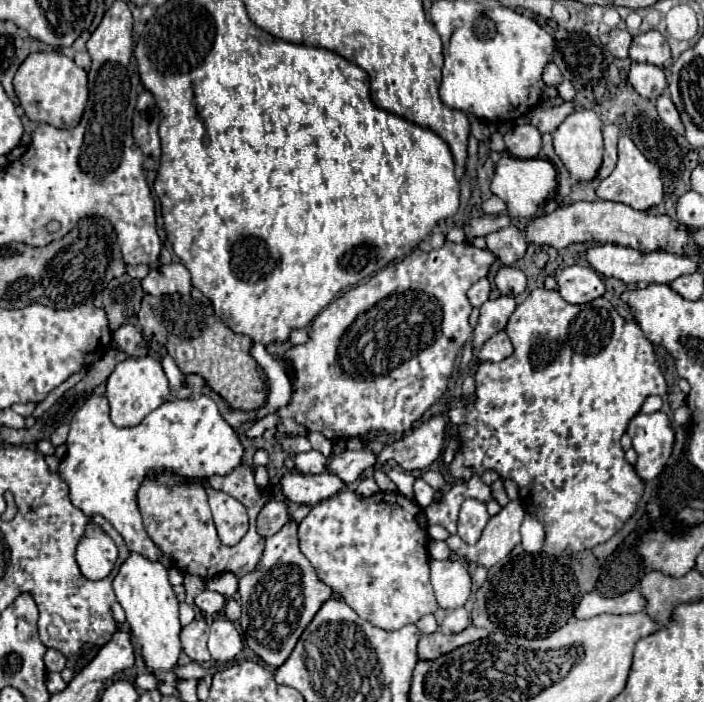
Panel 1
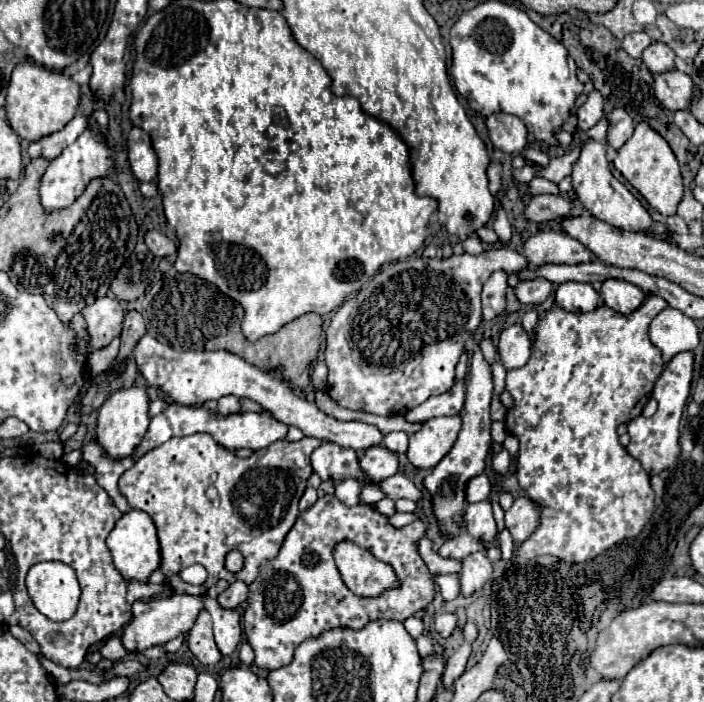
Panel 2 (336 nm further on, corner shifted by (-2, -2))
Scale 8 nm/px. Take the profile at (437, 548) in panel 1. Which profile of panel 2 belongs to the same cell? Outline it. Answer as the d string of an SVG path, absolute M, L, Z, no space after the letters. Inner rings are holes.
M460 532L458 536L446 540L438 554L444 556L444 558L454 558L454 560L462 560L464 556L472 554L472 552L478 552L480 550L480 544L468 534L468 532Z

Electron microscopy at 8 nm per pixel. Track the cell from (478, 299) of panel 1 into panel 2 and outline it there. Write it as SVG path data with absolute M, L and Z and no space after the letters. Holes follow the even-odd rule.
M498 270L486 280L484 290L482 290L482 316L484 316L484 320L492 320L504 312L506 288L508 288L506 278L508 278L508 274Z

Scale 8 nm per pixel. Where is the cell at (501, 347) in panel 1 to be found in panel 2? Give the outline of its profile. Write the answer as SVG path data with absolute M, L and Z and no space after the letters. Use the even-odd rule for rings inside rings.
M514 324L506 330L502 330L500 342L498 342L498 354L500 354L500 364L506 370L522 368L528 362L530 338L520 324Z

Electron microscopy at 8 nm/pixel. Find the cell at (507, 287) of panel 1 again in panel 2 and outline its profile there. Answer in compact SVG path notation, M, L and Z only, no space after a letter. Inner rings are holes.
M536 278L532 282L518 282L516 290L516 298L524 304L524 306L534 306L534 304L542 304L550 292L552 292L552 282L544 280L544 278Z

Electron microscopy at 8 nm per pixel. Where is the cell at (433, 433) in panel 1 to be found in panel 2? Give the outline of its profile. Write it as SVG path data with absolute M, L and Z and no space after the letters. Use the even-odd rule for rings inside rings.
M460 416L428 420L418 432L410 434L408 462L420 470L432 470L450 452L460 426Z

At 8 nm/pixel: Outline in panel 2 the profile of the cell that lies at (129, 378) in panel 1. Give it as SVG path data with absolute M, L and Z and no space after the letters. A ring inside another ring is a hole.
M132 384L128 388L118 388L106 398L102 408L98 410L98 428L96 428L98 434L96 434L96 438L108 456L124 458L136 450L136 446L140 444L140 440L146 434L148 424L150 424L148 406L150 406L148 388L140 388L138 384Z

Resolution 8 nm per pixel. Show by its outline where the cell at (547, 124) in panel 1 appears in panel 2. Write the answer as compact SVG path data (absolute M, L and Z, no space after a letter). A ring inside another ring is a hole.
M590 92L588 100L578 108L578 132L588 132L592 126L598 124L598 120L604 116L602 112L602 98L600 92Z

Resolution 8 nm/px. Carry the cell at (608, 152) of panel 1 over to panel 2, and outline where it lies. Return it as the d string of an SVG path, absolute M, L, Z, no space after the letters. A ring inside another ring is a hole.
M612 110L610 114L606 114L608 118L608 132L606 132L606 140L608 140L608 146L614 148L614 150L620 150L622 144L632 136L634 132L634 124L632 124L632 118L628 118L626 110Z

